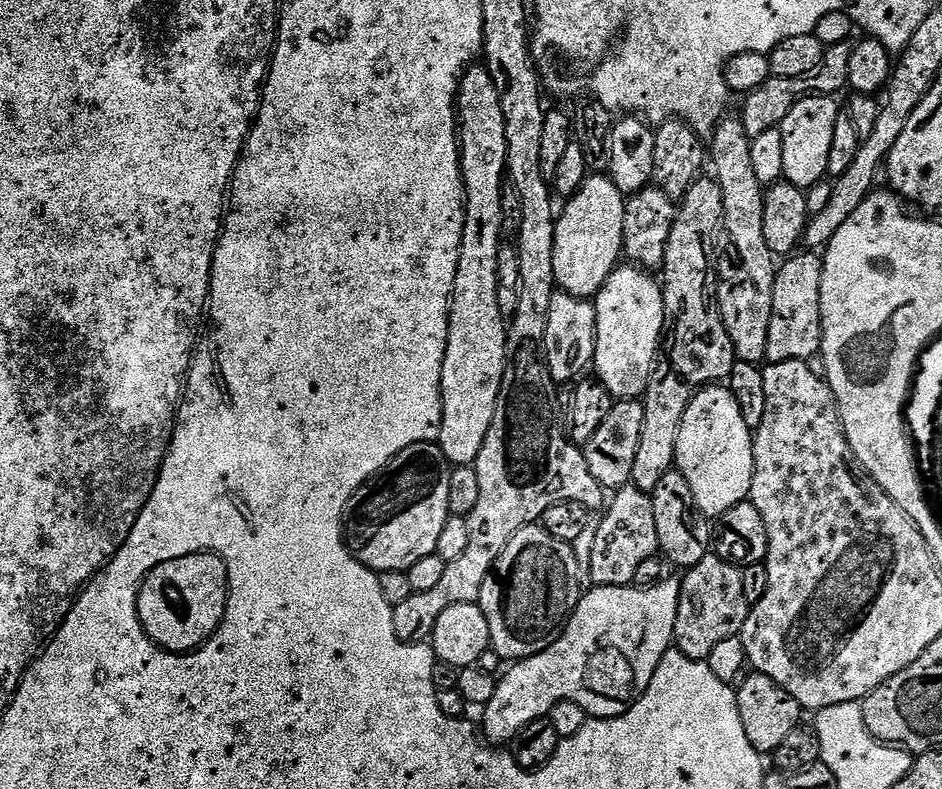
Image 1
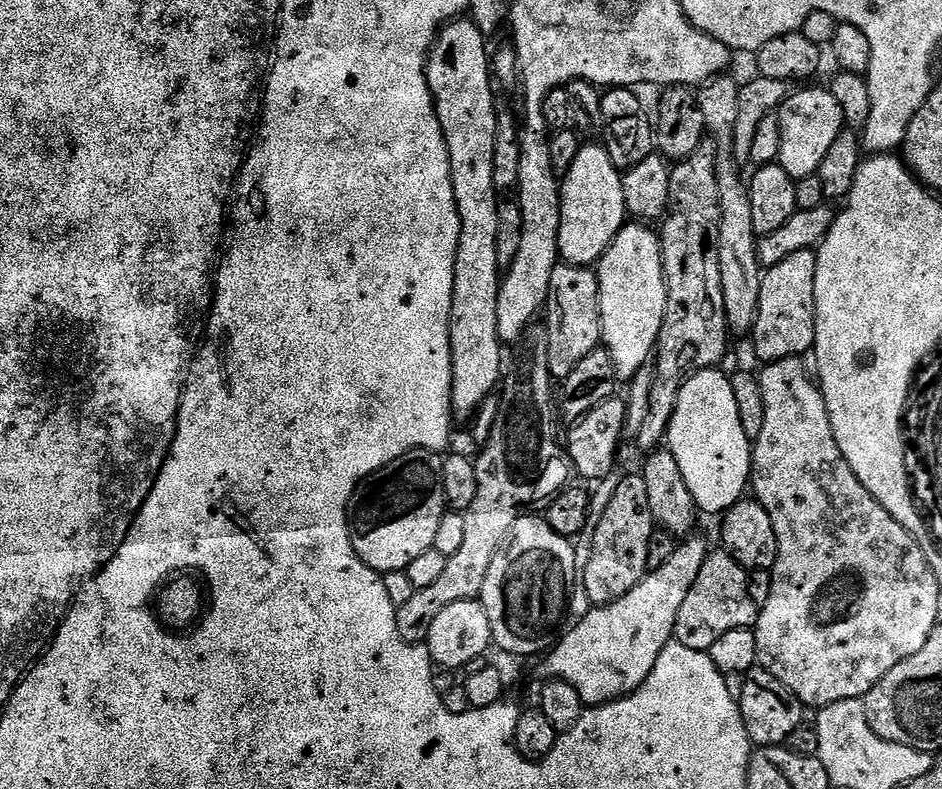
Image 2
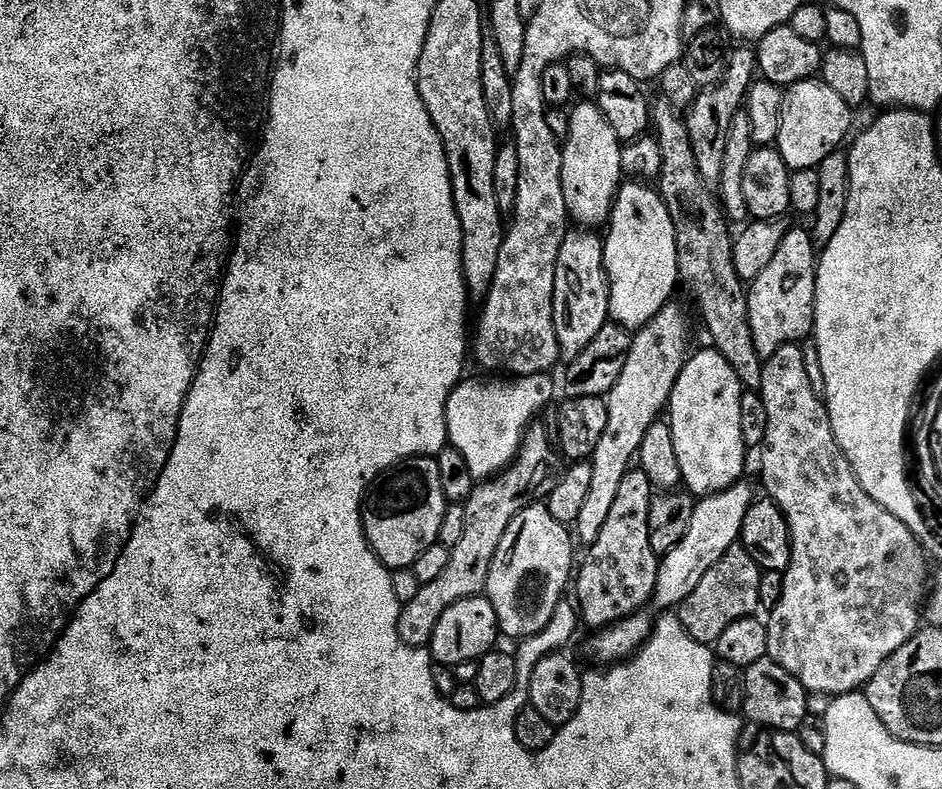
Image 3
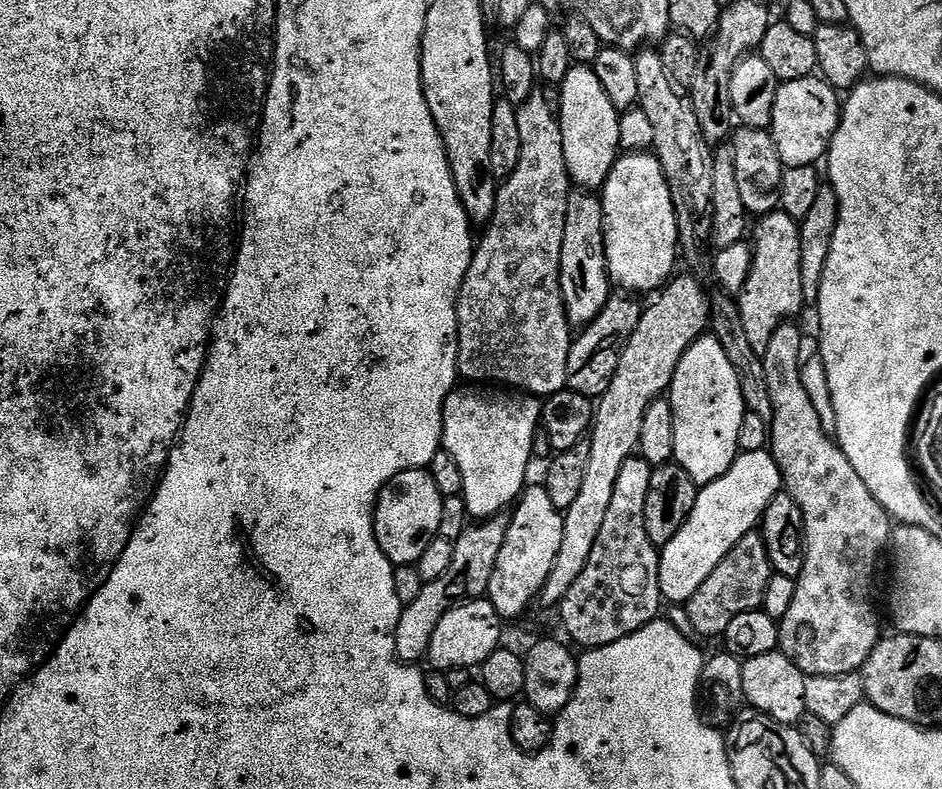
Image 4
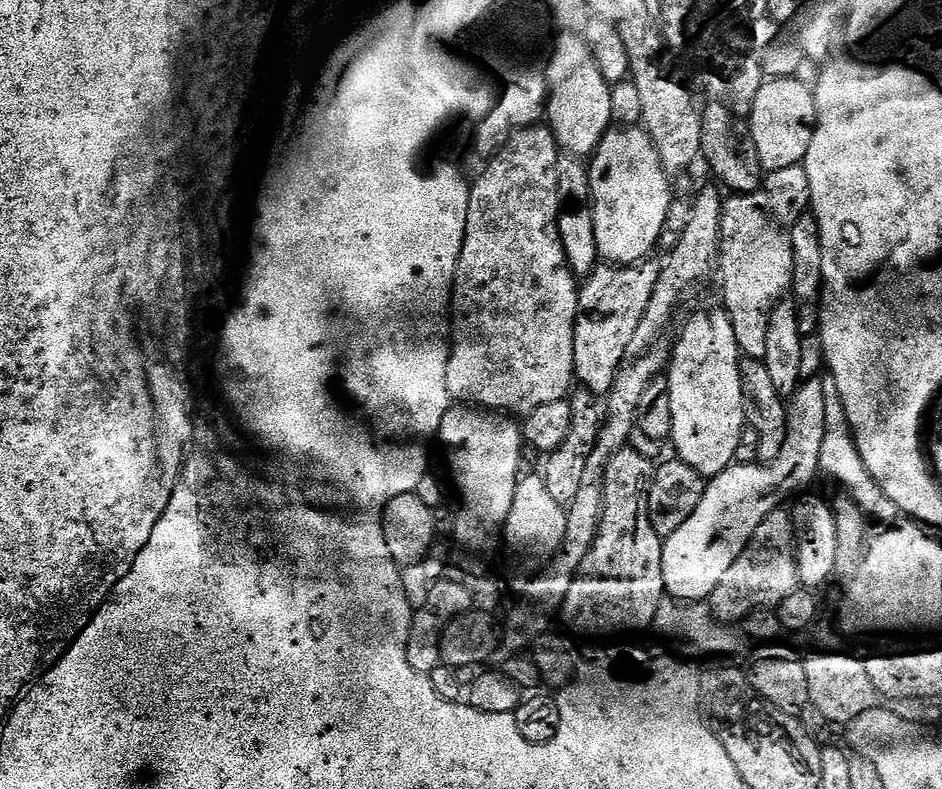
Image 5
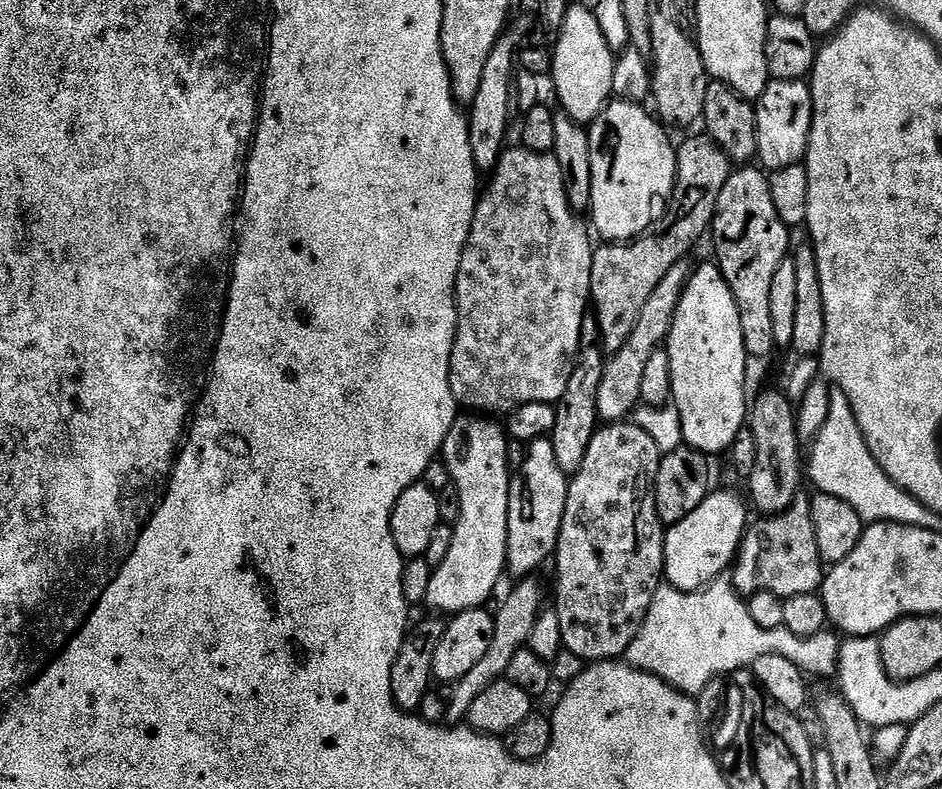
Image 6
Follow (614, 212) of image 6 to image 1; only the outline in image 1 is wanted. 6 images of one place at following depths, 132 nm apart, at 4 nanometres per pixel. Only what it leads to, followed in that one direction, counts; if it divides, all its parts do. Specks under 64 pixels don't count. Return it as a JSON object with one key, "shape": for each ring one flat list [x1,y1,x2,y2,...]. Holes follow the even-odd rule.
{"shape":[[639,266,617,267,606,278,602,290,594,298,596,306,595,379,601,380,616,400,634,400,643,397,658,360,660,341,664,330,664,293,655,275]]}

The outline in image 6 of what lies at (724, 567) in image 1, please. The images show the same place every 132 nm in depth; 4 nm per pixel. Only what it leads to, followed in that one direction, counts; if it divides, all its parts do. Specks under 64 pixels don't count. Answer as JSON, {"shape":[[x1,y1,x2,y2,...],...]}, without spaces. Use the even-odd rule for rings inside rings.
{"shape":[[801,494,786,511,756,519,748,524,740,542,730,574,732,587,745,598,759,592,773,592,783,601,794,595,819,593,826,565,818,548,818,534,814,532,811,499]]}

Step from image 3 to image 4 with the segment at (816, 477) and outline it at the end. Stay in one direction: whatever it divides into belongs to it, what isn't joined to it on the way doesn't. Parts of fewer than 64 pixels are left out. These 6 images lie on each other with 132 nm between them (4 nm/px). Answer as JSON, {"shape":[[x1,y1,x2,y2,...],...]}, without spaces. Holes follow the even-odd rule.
{"shape":[[789,322,780,326,778,330,774,330,774,335,770,338,770,346,766,346,766,354,762,358,766,370,766,387,770,390,770,406,772,407,770,451,777,462,778,470,781,472,783,487,786,489,788,496,794,498,794,502,798,502,804,519,804,565,802,566,802,574,795,577,796,589,794,590,794,600,790,605,790,610,778,622,780,625,779,651,784,652,786,658,790,658,790,662,794,662,794,666,798,666,798,670,802,670,807,677,844,676,859,673,863,669,865,662,870,658,874,646,879,644,882,639,880,620,876,617,876,604,872,601,872,583,876,580,876,567,880,564,880,555,883,552,885,555,889,551,894,524,886,509,878,502,878,498,874,498,874,494,870,494,870,490,866,490,866,482,862,482,862,478,858,478,858,470,854,470,854,466,850,466,850,458,846,458,846,454,840,449,840,445,830,435,829,429,828,432,824,429,825,417,820,416,818,410,810,402,806,376,800,373,800,347,804,344,804,336,800,333,798,325,799,323]]}

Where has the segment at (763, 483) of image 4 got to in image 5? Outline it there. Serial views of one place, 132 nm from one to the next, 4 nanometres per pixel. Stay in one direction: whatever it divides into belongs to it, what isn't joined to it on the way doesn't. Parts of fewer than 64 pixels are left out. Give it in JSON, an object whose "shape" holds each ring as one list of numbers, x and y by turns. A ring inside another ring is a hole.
{"shape":[[812,378,805,379,792,393,788,400,787,436,779,458,750,464,733,463,722,474,711,477,707,481,702,502,698,502,698,510,686,518,685,524,674,530,664,540,662,550,662,578,664,591,677,602,704,602,708,595,718,586,722,574,734,563,734,558,742,554,745,544,752,539,754,530,762,519,770,514,770,510,779,507,782,496,803,491,819,475,822,443,826,434,826,426,830,423,830,405,826,398,826,388,822,381]]}

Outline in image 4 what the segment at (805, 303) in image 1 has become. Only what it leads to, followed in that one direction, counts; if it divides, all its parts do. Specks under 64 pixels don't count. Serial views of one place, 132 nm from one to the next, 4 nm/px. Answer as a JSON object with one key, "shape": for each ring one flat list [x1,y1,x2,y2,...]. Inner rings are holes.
{"shape":[[783,210,767,212,754,224,756,240,752,249,752,269,738,295,742,327,746,329,746,339,754,354,761,358,770,346,774,330,783,324,795,321,796,315,806,308,802,294,802,242,800,225]]}

